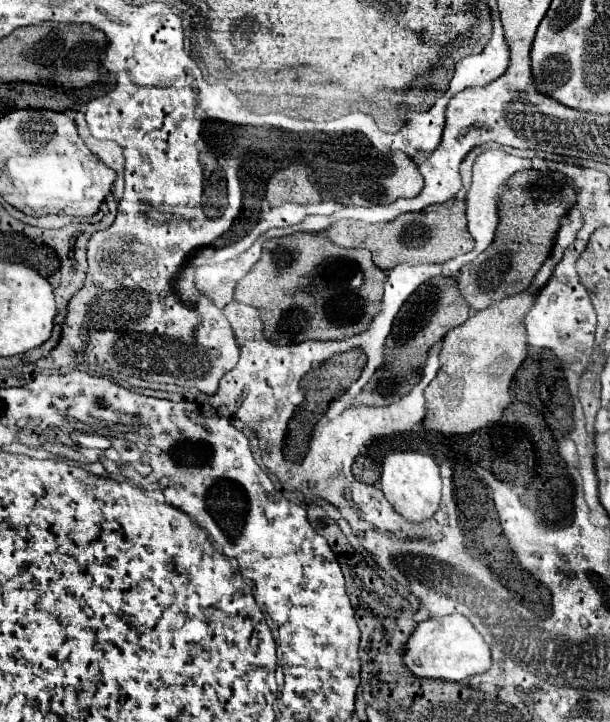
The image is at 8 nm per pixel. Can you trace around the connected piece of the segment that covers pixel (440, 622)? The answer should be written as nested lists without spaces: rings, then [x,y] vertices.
[[[452,614],[420,622],[406,642],[402,662],[416,678],[462,682],[490,668],[490,646],[484,642],[484,638],[478,634],[468,618],[464,618],[462,614]]]

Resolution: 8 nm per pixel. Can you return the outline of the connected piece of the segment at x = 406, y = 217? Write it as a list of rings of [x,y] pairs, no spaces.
[[[454,198],[448,200],[446,204],[436,204],[436,206],[420,210],[420,212],[402,214],[402,216],[398,216],[386,224],[364,224],[364,222],[354,222],[354,220],[340,220],[326,230],[326,236],[332,244],[342,246],[342,248],[366,248],[366,250],[370,250],[372,260],[374,260],[374,264],[378,264],[380,270],[390,270],[398,264],[410,264],[410,266],[442,264],[442,262],[452,260],[454,256],[466,254],[474,248],[474,240],[470,238],[470,234],[466,230],[466,204],[462,200],[454,200]]]

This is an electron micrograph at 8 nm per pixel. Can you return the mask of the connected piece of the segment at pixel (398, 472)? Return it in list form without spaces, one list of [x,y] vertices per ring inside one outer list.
[[[392,452],[386,456],[382,478],[380,478],[380,490],[404,520],[420,524],[432,518],[440,506],[440,488],[442,488],[442,480],[438,472],[438,464],[428,454]]]

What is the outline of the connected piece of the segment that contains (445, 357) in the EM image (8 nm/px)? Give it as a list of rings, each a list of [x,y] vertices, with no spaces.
[[[520,292],[512,298],[472,314],[464,324],[444,336],[438,376],[424,390],[424,430],[440,434],[472,434],[496,424],[510,404],[510,380],[526,358],[524,316],[536,294]]]

